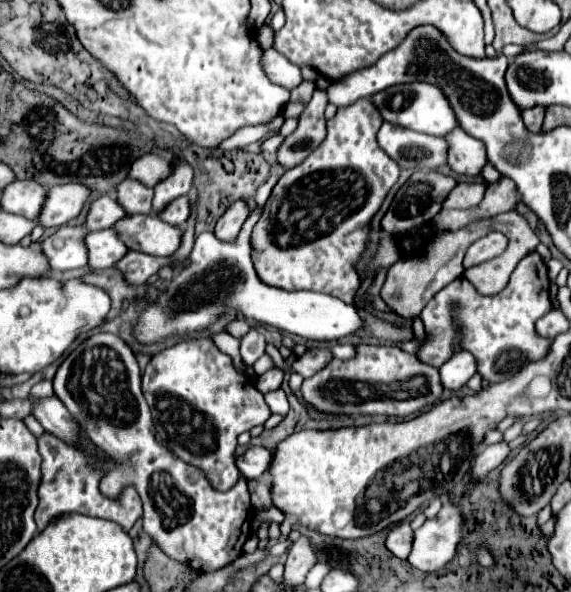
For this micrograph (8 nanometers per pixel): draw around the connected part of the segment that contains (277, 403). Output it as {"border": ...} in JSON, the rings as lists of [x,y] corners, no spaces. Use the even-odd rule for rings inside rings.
{"border":[[[277,389],[277,391],[267,393],[267,395],[265,395],[265,401],[267,401],[271,413],[283,415],[283,417],[287,415],[287,411],[289,411],[289,403],[287,403],[287,397],[285,397],[283,389]]]}

